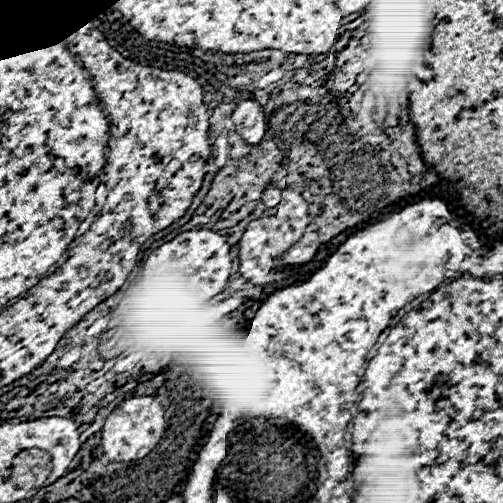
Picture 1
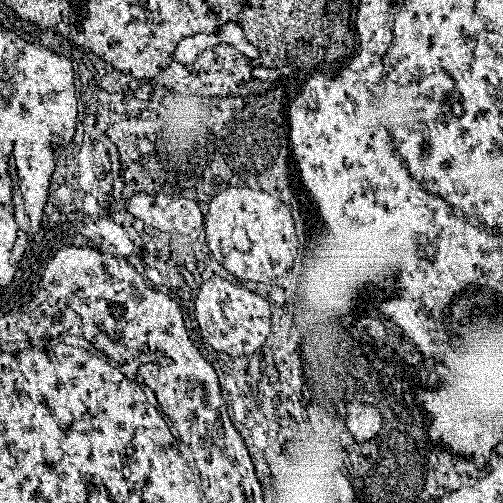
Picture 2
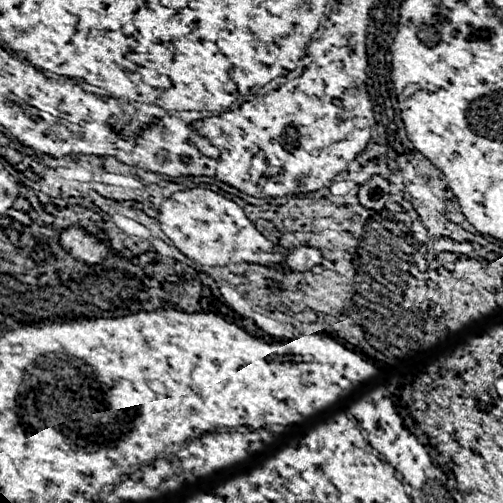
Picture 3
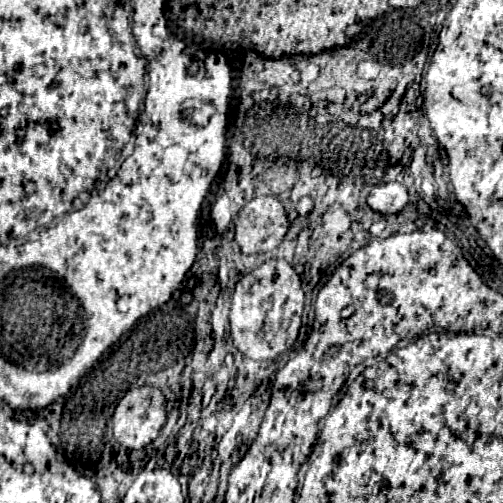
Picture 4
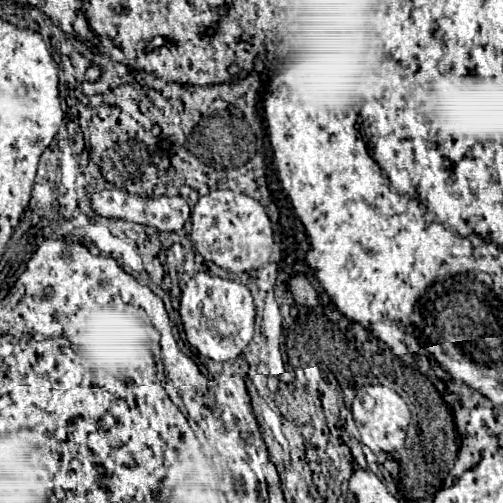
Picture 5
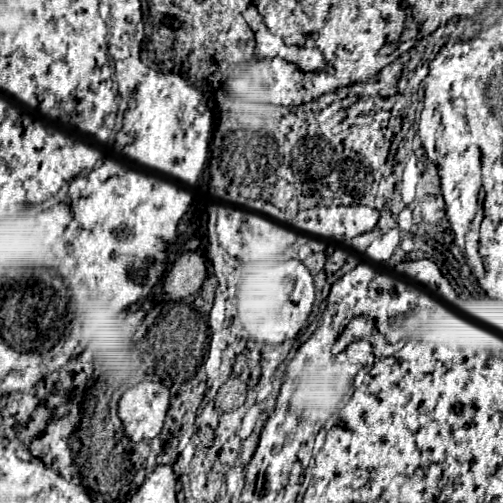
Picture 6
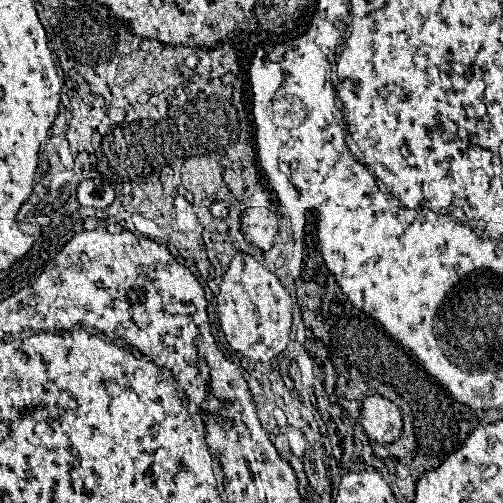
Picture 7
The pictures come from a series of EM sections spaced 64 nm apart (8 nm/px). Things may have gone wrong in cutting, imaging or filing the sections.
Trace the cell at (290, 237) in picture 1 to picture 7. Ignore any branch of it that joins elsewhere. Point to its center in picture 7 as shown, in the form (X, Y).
(260, 226)

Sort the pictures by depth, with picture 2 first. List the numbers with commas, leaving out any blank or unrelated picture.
2, 6, 5, 1, 4, 7, 3

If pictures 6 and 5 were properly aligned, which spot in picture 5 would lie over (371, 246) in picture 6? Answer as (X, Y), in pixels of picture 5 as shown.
(105, 231)

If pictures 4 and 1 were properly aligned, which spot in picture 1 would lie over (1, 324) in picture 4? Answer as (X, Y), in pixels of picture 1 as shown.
(275, 497)

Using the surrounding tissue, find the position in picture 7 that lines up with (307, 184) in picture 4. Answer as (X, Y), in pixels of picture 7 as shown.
(177, 182)

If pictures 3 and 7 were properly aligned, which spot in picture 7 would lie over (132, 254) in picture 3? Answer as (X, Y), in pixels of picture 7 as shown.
(324, 352)

